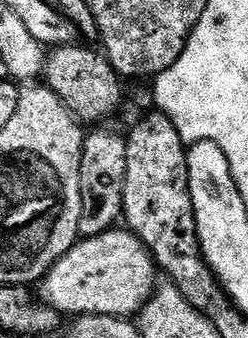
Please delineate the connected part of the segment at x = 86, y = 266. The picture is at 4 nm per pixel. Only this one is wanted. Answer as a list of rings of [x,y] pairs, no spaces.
[[[111,228],[95,238],[75,241],[70,251],[46,274],[45,301],[61,315],[134,316],[153,296],[160,270],[153,253],[129,228]]]

